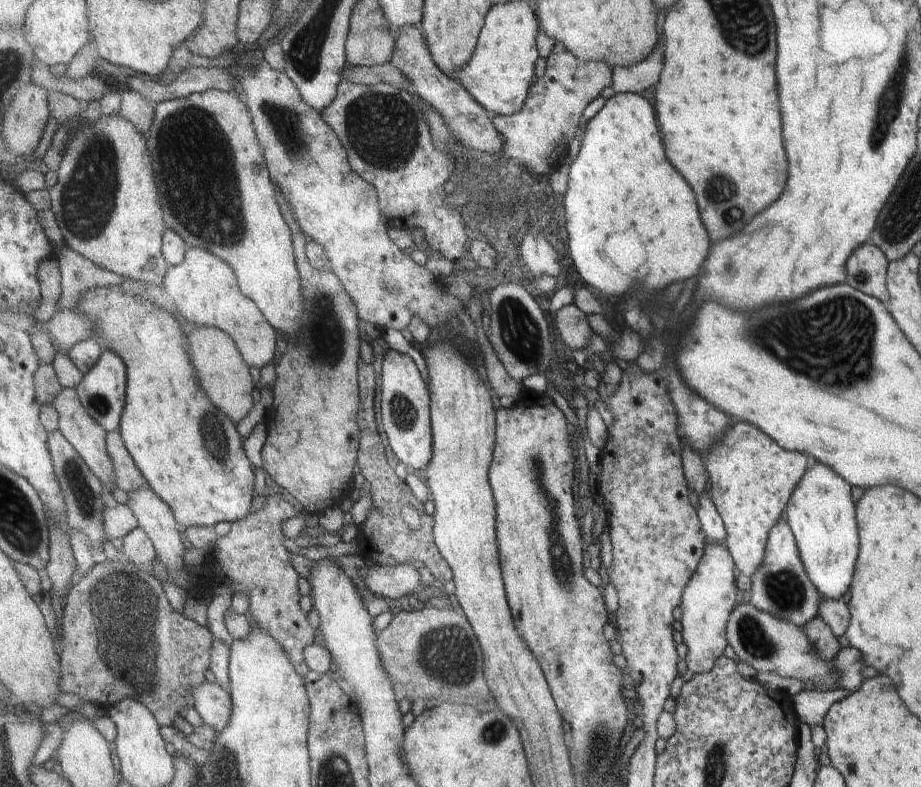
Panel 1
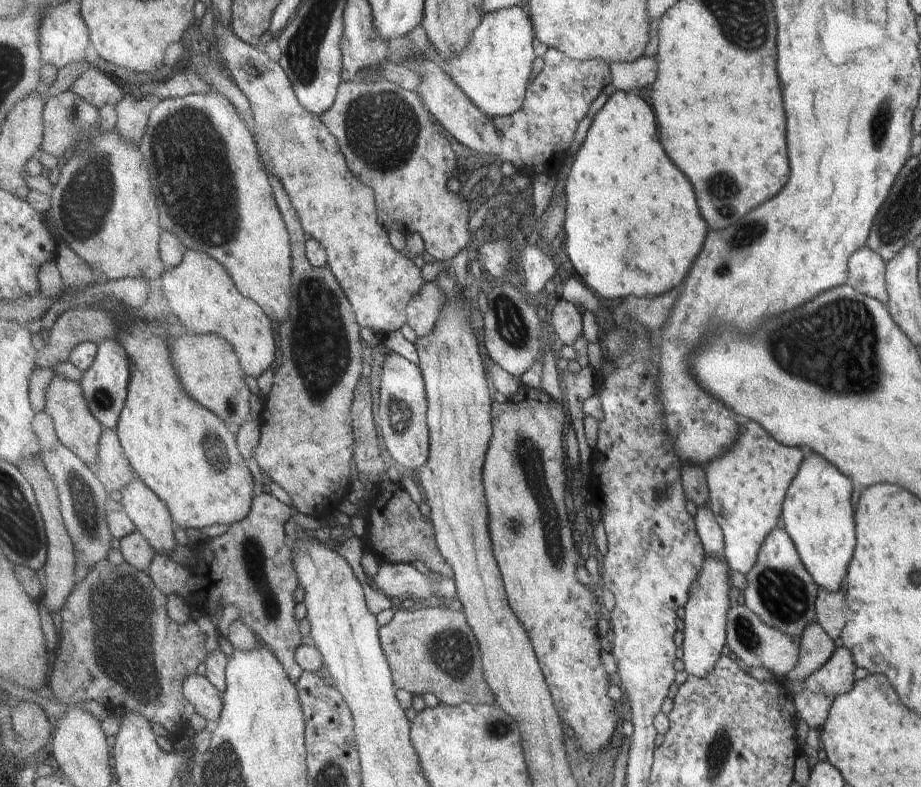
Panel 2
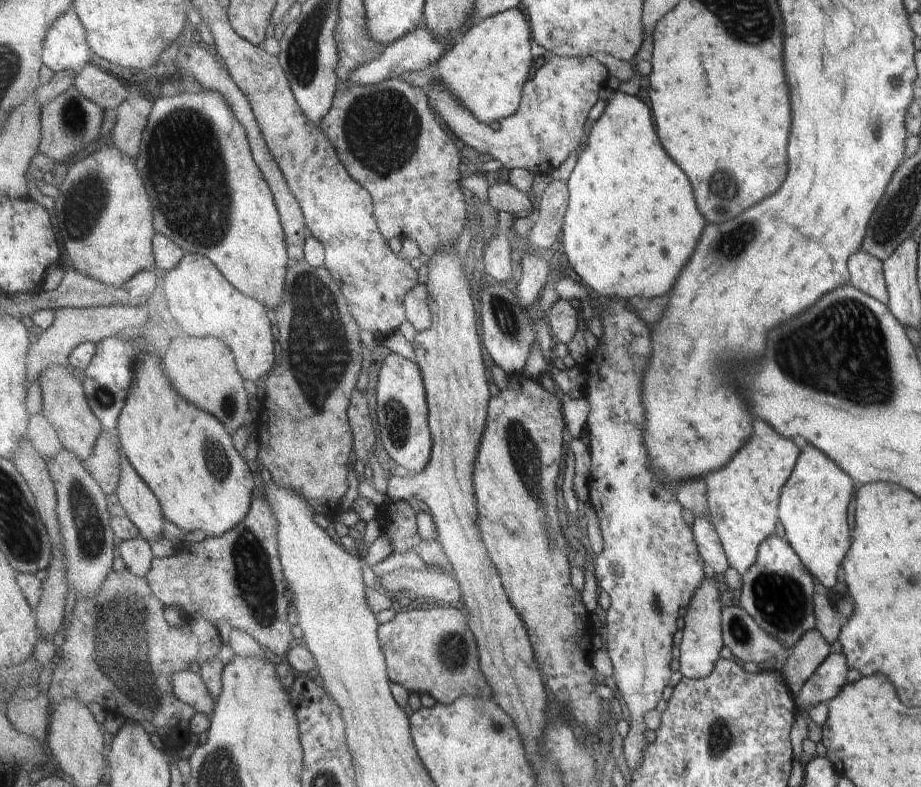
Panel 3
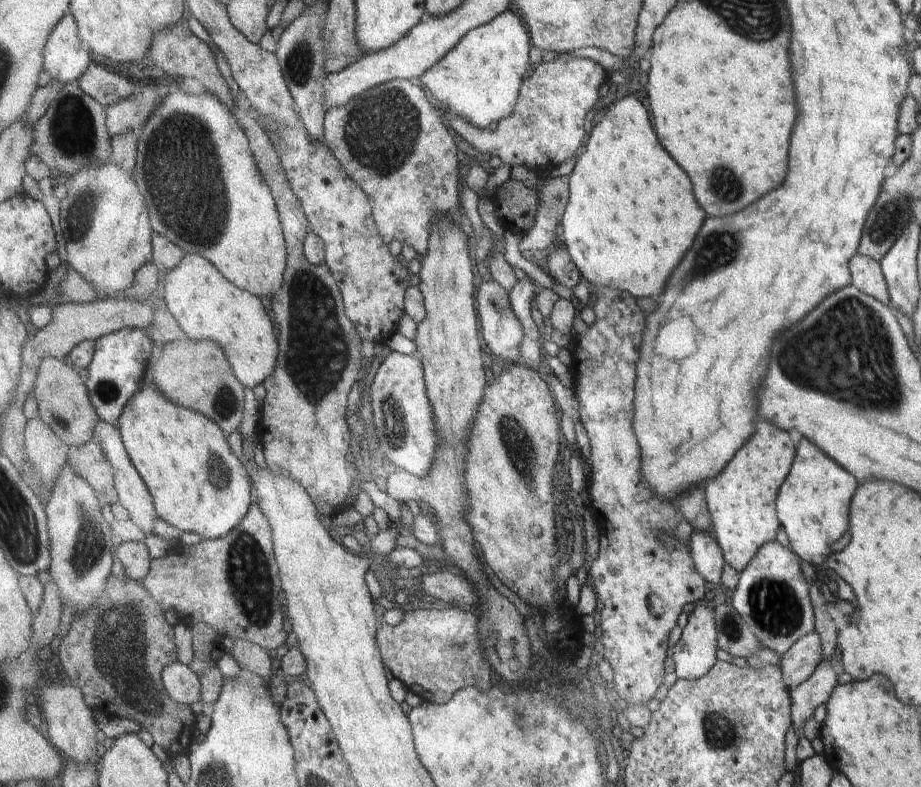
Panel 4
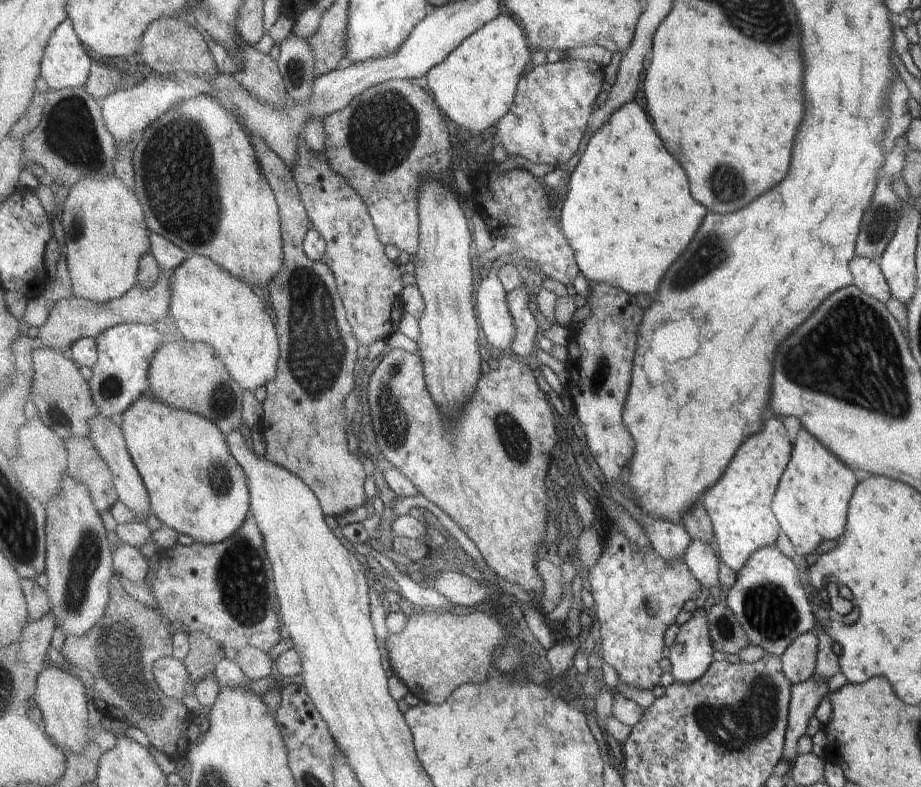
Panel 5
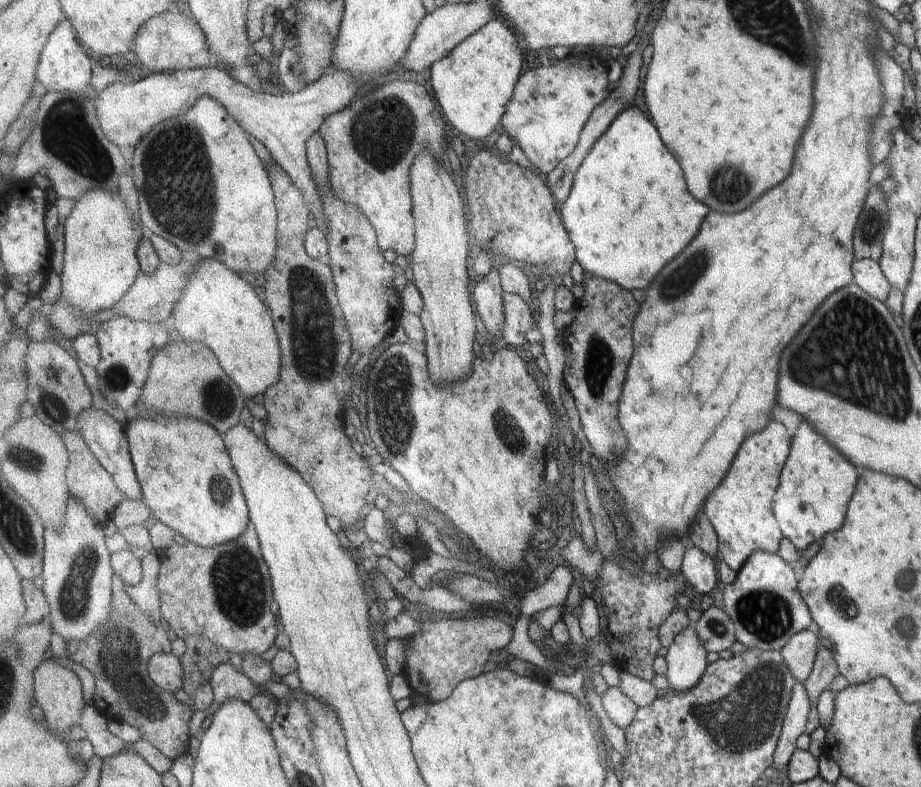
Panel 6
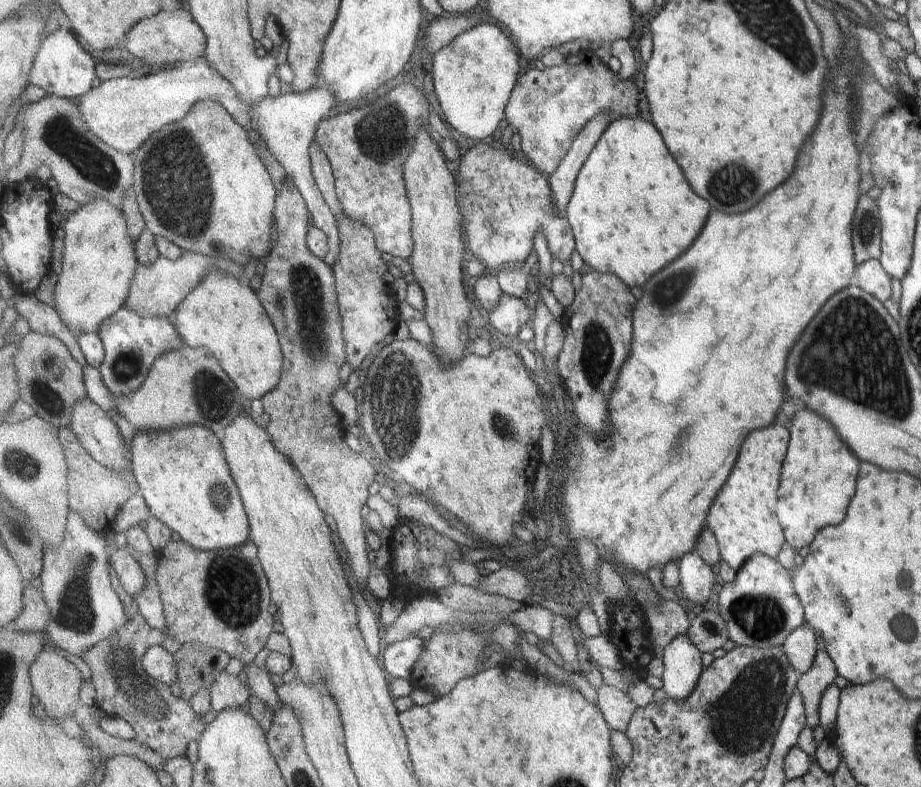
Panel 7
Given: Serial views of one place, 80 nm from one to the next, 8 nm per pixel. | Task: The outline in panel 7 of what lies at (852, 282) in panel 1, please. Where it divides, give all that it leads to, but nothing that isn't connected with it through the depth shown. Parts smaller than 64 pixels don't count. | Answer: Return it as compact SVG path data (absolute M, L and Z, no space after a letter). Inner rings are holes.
M869 259L855 267L857 286L867 294L874 296L880 303L889 298L887 273L881 268L878 259Z

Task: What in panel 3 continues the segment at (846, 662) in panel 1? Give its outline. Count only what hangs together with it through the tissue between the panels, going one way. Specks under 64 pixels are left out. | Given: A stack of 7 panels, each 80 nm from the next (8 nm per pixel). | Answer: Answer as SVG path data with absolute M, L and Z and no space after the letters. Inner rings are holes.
M842 652L829 653L796 694L795 700L800 704L800 714L804 714L809 705L825 703L833 698L840 688L847 684L847 670L848 666Z

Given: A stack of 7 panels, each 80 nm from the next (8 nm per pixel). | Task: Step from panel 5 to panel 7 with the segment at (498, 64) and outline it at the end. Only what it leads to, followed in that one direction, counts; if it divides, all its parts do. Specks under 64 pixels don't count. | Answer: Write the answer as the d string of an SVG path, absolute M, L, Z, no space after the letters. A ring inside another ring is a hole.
M486 18L478 27L472 28L458 36L449 47L433 58L433 84L441 110L449 125L469 138L489 138L497 132L501 122L506 119L506 108L510 103L517 78L521 74L520 48L517 48L511 38L495 24Z

